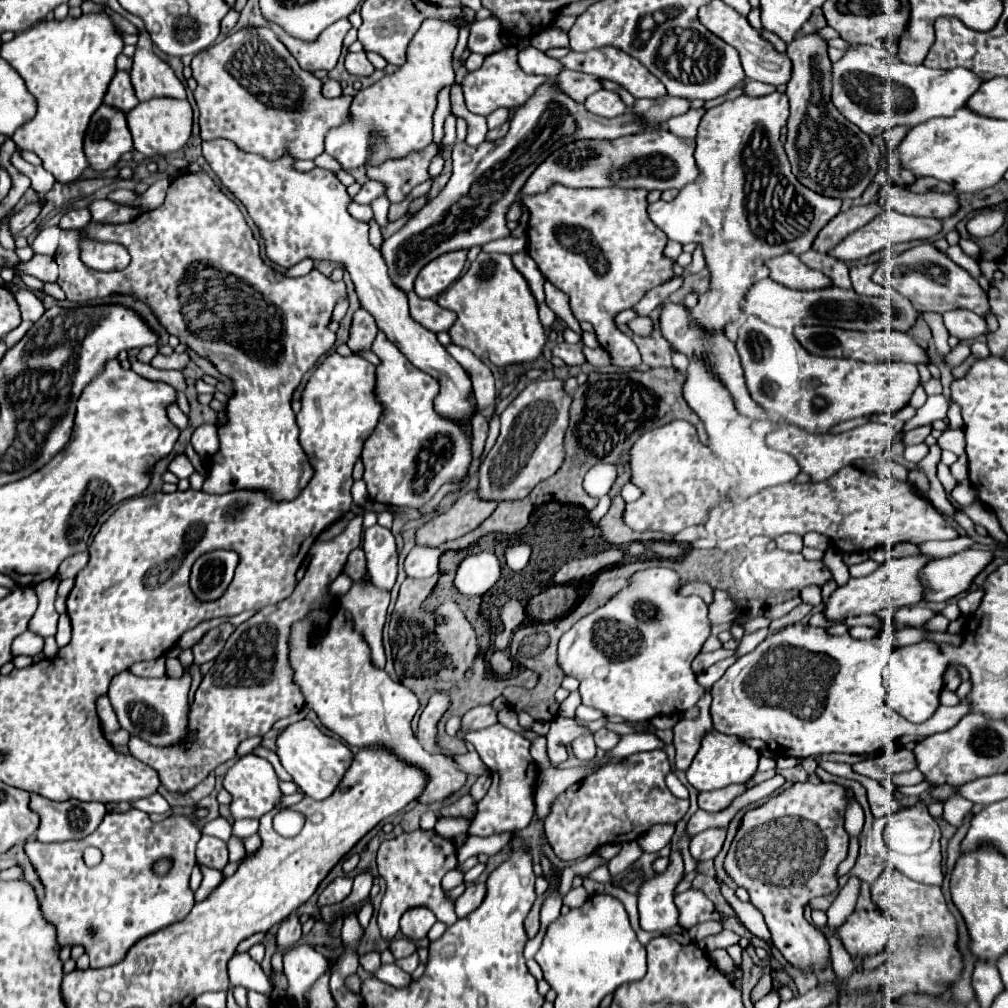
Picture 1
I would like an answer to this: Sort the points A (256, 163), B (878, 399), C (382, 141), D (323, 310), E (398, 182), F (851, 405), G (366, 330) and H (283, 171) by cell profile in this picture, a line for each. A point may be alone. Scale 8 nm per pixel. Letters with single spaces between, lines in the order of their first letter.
A H
B F
C
D
E
G

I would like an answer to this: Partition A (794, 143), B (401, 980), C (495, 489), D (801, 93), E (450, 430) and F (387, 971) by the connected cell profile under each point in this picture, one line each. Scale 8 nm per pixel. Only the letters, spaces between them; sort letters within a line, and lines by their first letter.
A D
B F
C
E

